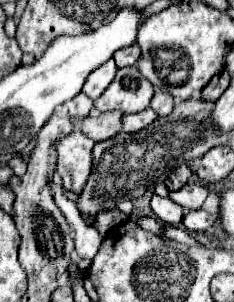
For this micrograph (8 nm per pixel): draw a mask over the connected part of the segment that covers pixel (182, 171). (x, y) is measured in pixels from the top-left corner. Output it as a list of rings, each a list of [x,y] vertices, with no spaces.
[[[180,165],[180,167],[166,179],[166,187],[168,187],[170,191],[178,191],[178,189],[182,189],[182,187],[188,183],[190,175],[192,175],[192,171],[188,169],[188,165]]]

